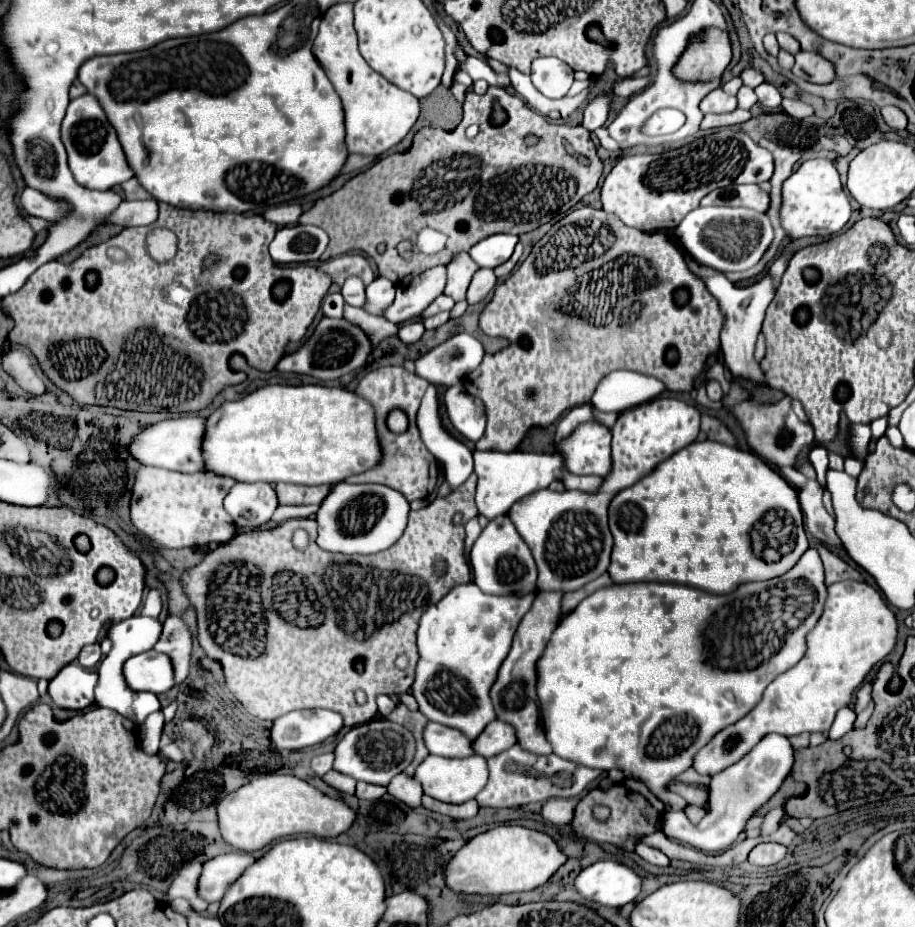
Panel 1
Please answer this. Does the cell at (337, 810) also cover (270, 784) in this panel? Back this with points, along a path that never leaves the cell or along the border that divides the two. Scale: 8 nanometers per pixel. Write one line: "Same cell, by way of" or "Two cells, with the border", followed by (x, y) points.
Same cell, by way of (304, 803)

